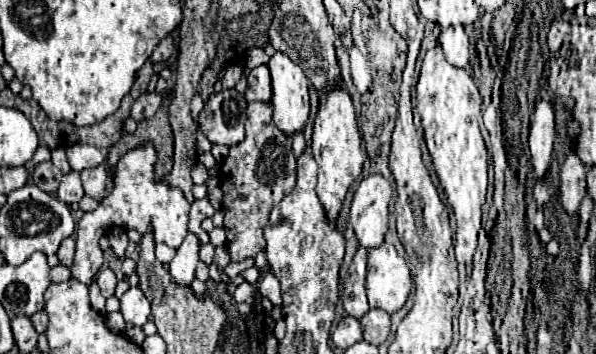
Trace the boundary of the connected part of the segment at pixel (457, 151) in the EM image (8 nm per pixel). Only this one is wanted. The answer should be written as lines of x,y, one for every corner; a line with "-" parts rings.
441,48
429,50
421,64
421,76
417,82
417,112
425,130
425,142
457,220
455,232
455,256
459,262
459,280
465,284
465,264
473,258
477,248
477,232
481,228
481,206
487,191
487,149
481,128
481,96
471,74
463,68
451,66

